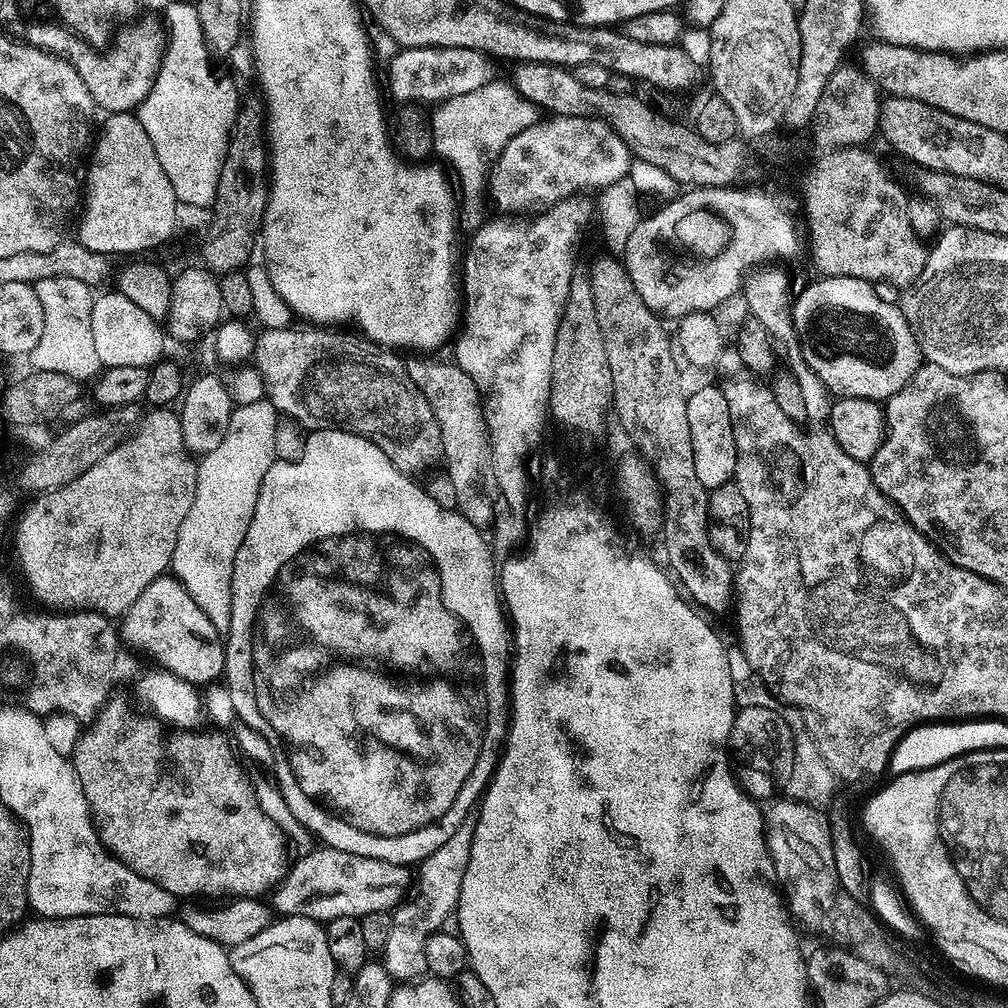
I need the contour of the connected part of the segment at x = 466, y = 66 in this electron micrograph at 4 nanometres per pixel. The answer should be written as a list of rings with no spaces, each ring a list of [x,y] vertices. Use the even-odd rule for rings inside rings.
[[[444,47],[444,48],[403,48],[397,51],[397,55],[388,66],[388,90],[399,104],[419,104],[422,106],[435,106],[452,97],[470,94],[471,90],[478,90],[484,84],[489,83],[490,66],[487,55],[468,47]]]

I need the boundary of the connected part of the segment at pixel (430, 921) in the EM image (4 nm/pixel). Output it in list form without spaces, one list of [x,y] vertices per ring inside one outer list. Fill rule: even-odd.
[[[469,814],[465,820],[430,854],[421,860],[414,872],[406,902],[391,909],[392,925],[389,938],[382,949],[382,963],[393,981],[411,982],[428,972],[428,939],[441,931],[442,922],[456,911],[456,903],[462,890],[462,878],[466,878],[466,862],[470,862],[470,846],[474,842],[476,816]]]

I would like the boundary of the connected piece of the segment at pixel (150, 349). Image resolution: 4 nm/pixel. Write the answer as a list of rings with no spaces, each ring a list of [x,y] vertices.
[[[102,292],[94,299],[91,308],[91,329],[94,347],[103,367],[145,366],[151,367],[163,357],[165,333],[161,325],[150,318],[146,310],[126,298],[123,292]]]

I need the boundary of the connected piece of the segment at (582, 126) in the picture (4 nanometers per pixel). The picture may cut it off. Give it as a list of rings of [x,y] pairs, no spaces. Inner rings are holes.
[[[593,115],[590,116],[552,116],[551,118],[544,118],[539,122],[532,124],[526,130],[522,130],[514,138],[510,138],[510,142],[502,150],[502,154],[497,160],[492,163],[492,171],[488,174],[488,182],[486,185],[487,195],[501,208],[504,214],[514,214],[510,212],[520,212],[523,208],[536,208],[539,204],[544,204],[542,206],[553,206],[556,204],[561,204],[564,200],[571,200],[573,198],[579,197],[581,194],[588,194],[584,192],[595,193],[597,190],[601,190],[610,186],[614,182],[618,182],[619,179],[627,177],[632,169],[632,164],[634,161],[633,149],[628,145],[623,138],[621,138],[620,133],[608,123],[606,119],[597,118]]]

